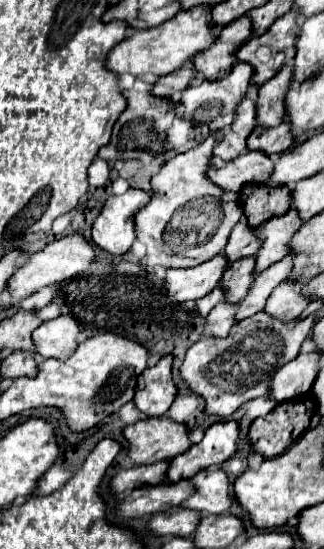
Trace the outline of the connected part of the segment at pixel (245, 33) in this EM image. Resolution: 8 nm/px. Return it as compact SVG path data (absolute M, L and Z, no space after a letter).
M241 16L239 20L223 26L217 42L211 48L207 48L205 52L201 52L193 58L195 68L207 80L225 78L225 74L229 74L229 70L237 62L237 50L251 36L253 36L253 26L251 26L249 16Z

